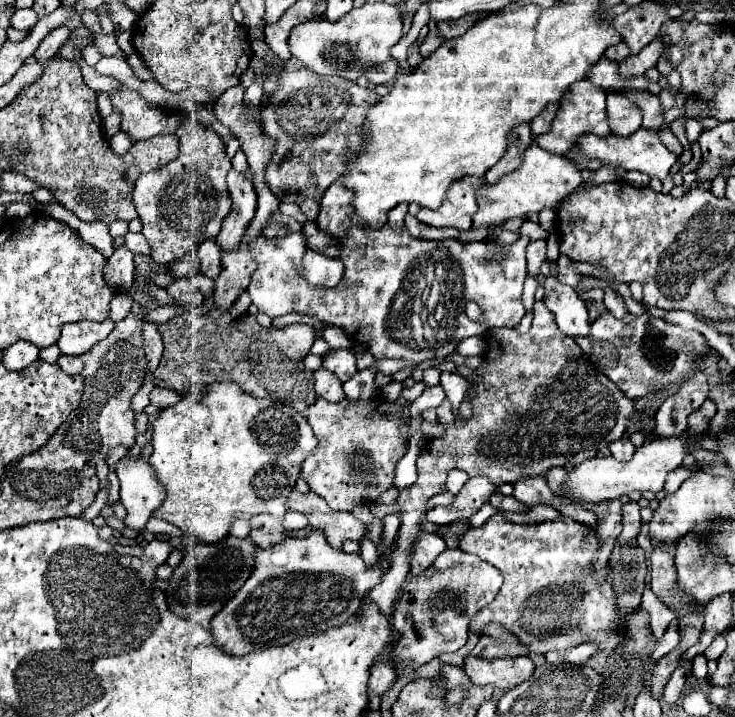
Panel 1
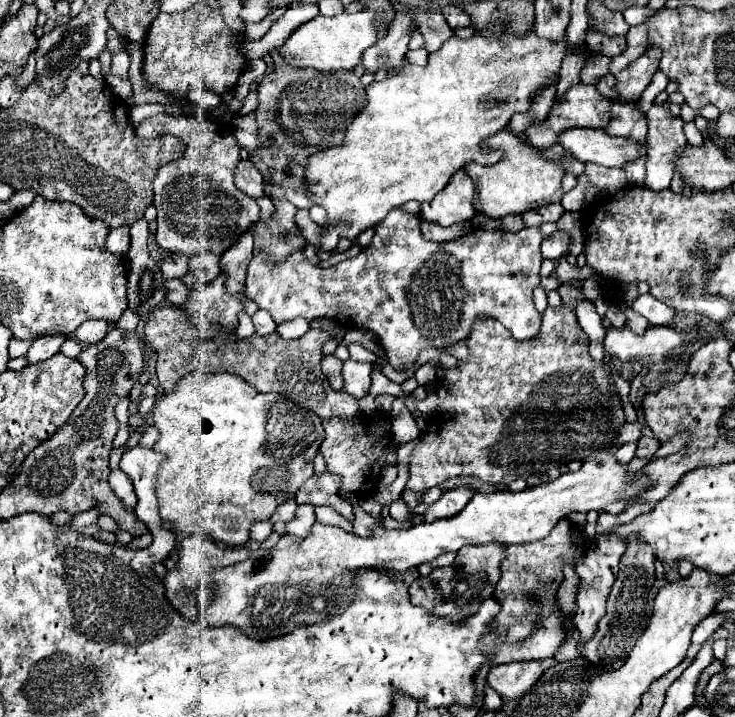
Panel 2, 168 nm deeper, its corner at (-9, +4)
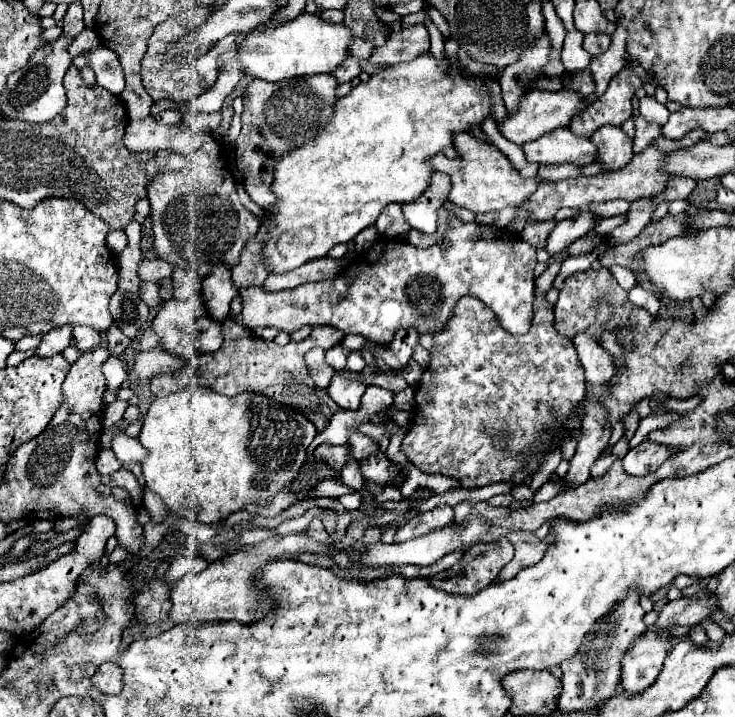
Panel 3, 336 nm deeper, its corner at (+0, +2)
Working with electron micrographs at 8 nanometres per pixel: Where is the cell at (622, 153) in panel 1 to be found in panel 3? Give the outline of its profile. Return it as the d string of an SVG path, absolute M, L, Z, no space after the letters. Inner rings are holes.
M557 128L523 146L529 162L537 164L565 164L575 162L587 166L597 160L597 146L583 136L573 134L569 128Z

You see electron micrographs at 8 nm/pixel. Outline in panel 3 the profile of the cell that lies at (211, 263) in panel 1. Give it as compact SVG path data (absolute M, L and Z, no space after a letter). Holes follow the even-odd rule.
M175 268L171 278L173 278L173 288L175 288L175 294L173 294L175 298L187 300L189 296L201 294L203 278L197 276L195 272L189 272L189 270L183 270L183 268Z

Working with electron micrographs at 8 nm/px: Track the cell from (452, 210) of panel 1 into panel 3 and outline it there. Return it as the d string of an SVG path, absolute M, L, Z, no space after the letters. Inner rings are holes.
M433 172L431 186L415 202L403 204L403 214L411 228L417 228L425 234L437 230L437 212L445 206L451 192L451 178L443 172Z

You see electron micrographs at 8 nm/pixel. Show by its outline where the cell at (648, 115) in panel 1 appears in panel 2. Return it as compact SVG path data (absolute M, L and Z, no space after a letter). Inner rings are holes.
M612 74L602 76L602 78L596 82L596 90L598 90L604 98L614 100L614 98L616 98L616 94L614 94L614 76L612 76Z

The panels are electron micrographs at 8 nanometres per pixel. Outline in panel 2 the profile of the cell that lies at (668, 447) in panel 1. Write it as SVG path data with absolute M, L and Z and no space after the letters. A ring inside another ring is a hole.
M598 454L594 460L584 462L578 472L566 472L554 482L542 482L540 486L526 488L524 492L494 492L494 494L474 494L474 498L468 502L468 506L456 514L454 518L442 518L432 524L416 524L406 530L384 530L380 524L374 526L374 536L370 538L358 538L350 532L338 528L338 526L326 526L316 522L306 538L284 534L270 550L258 548L250 552L250 556L244 562L238 562L234 566L218 568L212 572L212 578L216 582L216 596L212 602L200 604L200 618L204 618L210 626L226 626L234 624L242 632L246 632L250 638L256 640L268 640L278 638L288 632L292 632L298 624L314 624L320 620L330 618L332 614L340 614L354 596L352 576L358 570L374 568L374 570L386 570L386 572L406 572L410 568L420 566L422 562L432 562L444 552L456 552L466 544L524 544L534 542L538 538L544 538L550 534L550 530L556 526L560 518L566 518L572 512L588 514L590 510L604 512L604 506L622 498L632 498L634 494L640 494L648 488L648 482L640 472L628 472L624 464L620 464L614 454Z

